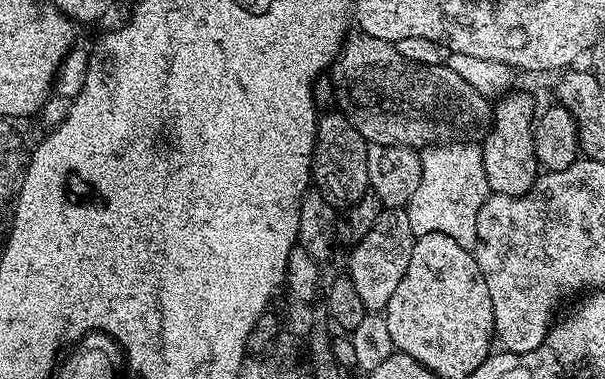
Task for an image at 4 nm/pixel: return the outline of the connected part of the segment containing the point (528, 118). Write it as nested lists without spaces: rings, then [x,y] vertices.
[[[510,91],[493,104],[493,123],[480,145],[490,193],[522,196],[531,190],[539,175],[533,141],[534,123],[533,100],[525,92]]]

